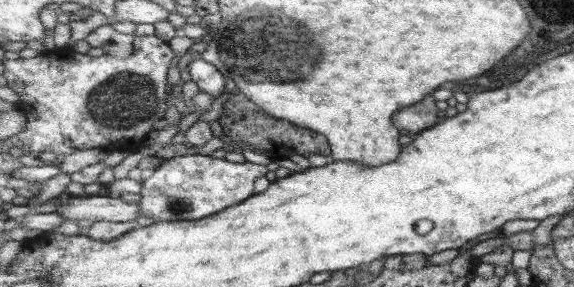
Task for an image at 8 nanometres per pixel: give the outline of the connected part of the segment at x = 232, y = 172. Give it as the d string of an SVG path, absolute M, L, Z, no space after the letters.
M222 153L176 156L164 161L155 175L144 183L143 212L136 222L145 227L152 223L195 221L214 216L253 198L256 195L256 182L268 176L268 172L268 166L262 164L228 162Z

